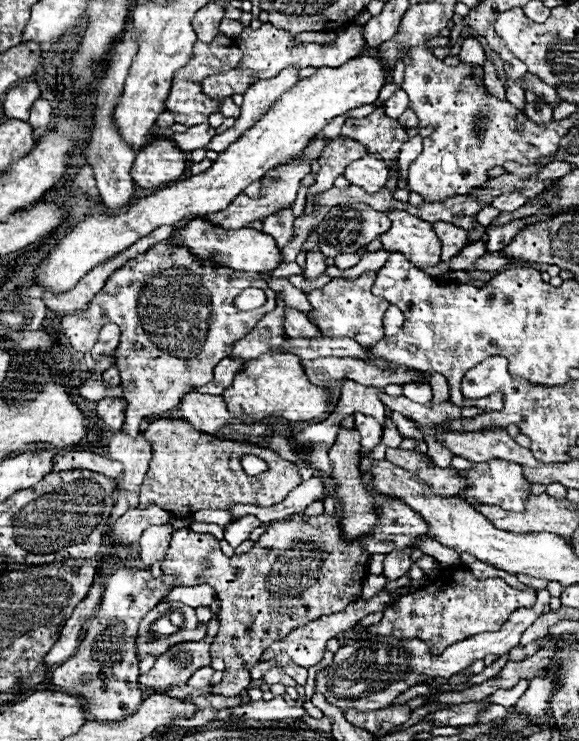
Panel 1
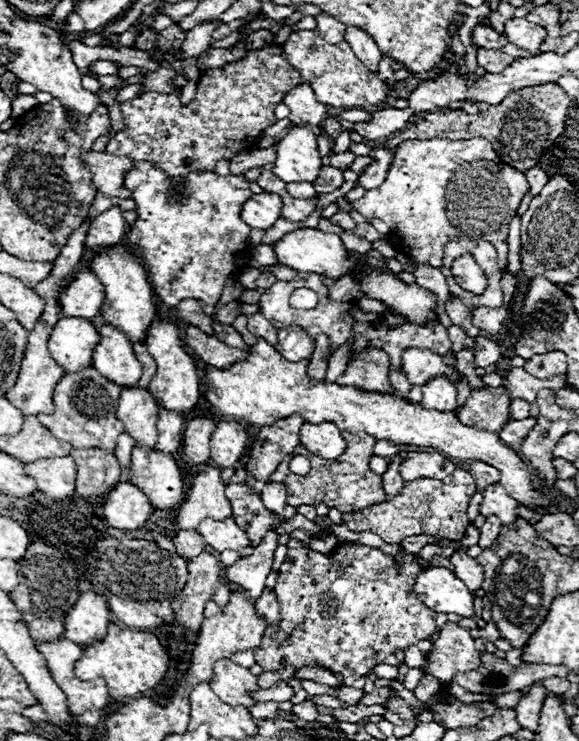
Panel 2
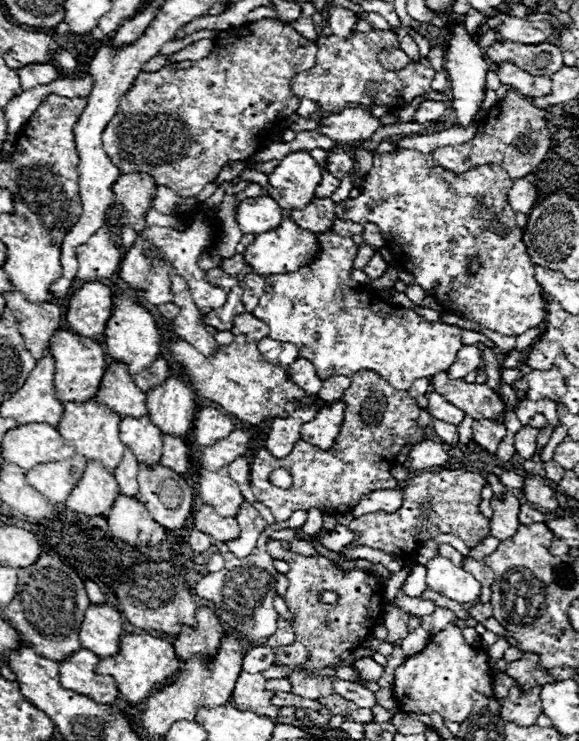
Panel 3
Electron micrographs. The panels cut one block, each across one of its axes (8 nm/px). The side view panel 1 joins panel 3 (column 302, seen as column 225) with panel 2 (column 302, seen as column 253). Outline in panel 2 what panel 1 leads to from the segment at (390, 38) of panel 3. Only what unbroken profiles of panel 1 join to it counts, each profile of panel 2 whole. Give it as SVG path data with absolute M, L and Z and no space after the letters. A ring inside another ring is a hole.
M298 30L292 32L284 42L284 52L288 62L300 72L302 82L308 82L318 98L318 102L334 108L368 108L376 106L386 98L388 86L374 72L354 56L348 42L326 44L318 30Z

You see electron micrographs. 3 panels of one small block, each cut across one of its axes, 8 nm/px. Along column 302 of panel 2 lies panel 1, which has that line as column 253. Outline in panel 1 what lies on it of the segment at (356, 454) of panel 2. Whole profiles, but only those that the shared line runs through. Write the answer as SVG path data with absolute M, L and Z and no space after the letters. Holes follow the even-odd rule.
M154 418L144 430L144 438L152 446L150 470L140 488L140 508L156 504L158 508L174 516L190 516L198 510L228 510L232 504L254 504L254 506L274 506L282 502L290 490L294 490L300 480L298 466L276 458L272 450L256 450L256 446L240 446L236 442L220 442L210 434L194 430L188 422L162 422L174 418ZM254 454L266 460L268 470L258 476L248 476L240 460Z

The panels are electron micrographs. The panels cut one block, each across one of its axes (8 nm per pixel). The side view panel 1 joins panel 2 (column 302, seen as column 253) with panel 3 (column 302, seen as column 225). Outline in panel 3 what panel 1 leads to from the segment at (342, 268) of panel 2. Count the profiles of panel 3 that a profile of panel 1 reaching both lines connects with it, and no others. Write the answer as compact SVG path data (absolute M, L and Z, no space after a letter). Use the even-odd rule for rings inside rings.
M288 214L282 218L282 226L278 230L270 230L270 234L260 234L254 238L254 242L242 252L244 262L252 268L254 274L258 276L272 276L272 274L290 274L314 258L318 248L318 238L310 230L302 230Z

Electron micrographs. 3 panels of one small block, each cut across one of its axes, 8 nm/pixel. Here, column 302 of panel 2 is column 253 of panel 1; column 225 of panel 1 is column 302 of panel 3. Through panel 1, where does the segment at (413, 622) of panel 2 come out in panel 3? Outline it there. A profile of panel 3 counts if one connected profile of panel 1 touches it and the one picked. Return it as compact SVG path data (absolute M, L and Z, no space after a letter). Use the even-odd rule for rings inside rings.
M268 540L266 546L268 554L274 558L282 558L290 564L290 572L286 574L290 580L288 592L284 596L290 612L296 616L294 620L294 634L296 640L290 646L278 648L278 664L294 666L306 664L304 670L288 674L292 684L292 692L310 700L318 700L332 694L332 678L308 676L306 672L312 668L324 668L338 664L342 660L344 650L352 650L360 646L372 632L372 628L380 622L382 608L384 608L384 586L366 570L352 570L342 572L332 562L320 554L314 556L300 556L292 550L284 550L282 540ZM322 592L336 592L338 600L334 604L322 604Z

